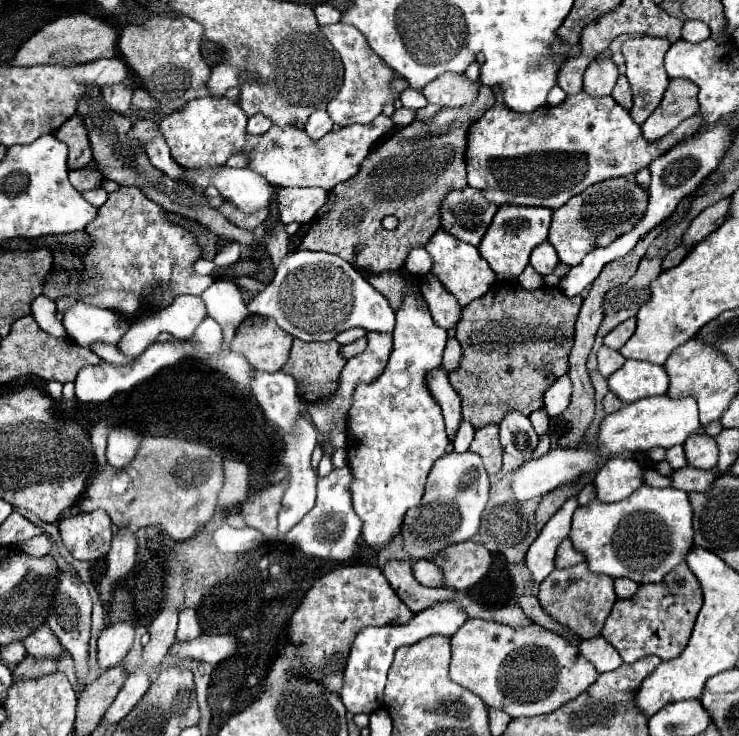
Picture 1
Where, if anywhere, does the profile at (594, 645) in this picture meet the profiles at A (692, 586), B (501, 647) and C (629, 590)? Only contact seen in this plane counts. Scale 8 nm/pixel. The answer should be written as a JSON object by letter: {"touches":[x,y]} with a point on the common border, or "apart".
{"A":{"touches":[613,647]},"B":{"touches":[588,660]},"C":"apart"}

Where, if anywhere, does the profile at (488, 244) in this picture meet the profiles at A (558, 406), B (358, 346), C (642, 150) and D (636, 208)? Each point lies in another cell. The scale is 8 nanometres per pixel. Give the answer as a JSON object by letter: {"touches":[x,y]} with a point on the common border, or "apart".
{"A":"apart","B":"apart","C":{"touches":[525,206]},"D":{"touches":[549,224]}}

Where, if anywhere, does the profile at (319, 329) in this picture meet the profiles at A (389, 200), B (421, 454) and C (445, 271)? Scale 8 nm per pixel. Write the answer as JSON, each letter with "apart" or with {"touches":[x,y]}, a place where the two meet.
{"A":{"touches":[332,254]},"B":{"touches":[395,322]},"C":"apart"}

